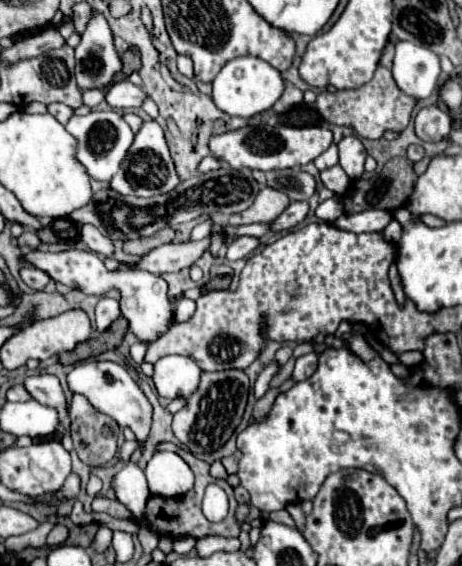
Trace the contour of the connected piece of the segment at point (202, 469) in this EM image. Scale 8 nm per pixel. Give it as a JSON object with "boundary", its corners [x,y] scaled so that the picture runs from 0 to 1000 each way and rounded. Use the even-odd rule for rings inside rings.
{"boundary":[[[359,781],[359,784],[346,784],[342,795],[372,795],[372,799],[385,799],[385,802],[411,820],[411,827],[420,830],[420,837],[424,837],[424,855],[420,855],[420,862],[416,862],[411,869],[403,869],[394,880],[325,876],[325,880],[320,880],[320,894],[316,894],[316,922],[320,922],[320,929],[325,929],[329,936],[342,936],[346,943],[364,943],[364,947],[372,947],[372,951],[381,951],[381,947],[420,947],[420,951],[437,951],[437,947],[455,947],[455,943],[472,943],[472,947],[515,947],[515,943],[519,943],[519,929],[515,929],[515,922],[511,922],[511,898],[515,898],[515,887],[511,887],[511,880],[506,880],[502,859],[498,859],[489,848],[468,848],[468,845],[459,845],[459,841],[450,837],[450,827],[455,827],[450,816],[424,809],[420,802],[394,795],[394,792],[377,788],[377,784],[364,784],[364,781]],[[455,852],[468,852],[472,859],[481,859],[485,869],[489,869],[494,880],[498,880],[498,908],[494,908],[481,922],[472,922],[472,926],[450,922],[450,919],[442,915],[442,908],[437,908],[437,898],[433,898],[433,894],[437,894],[442,862],[446,862]]]}

